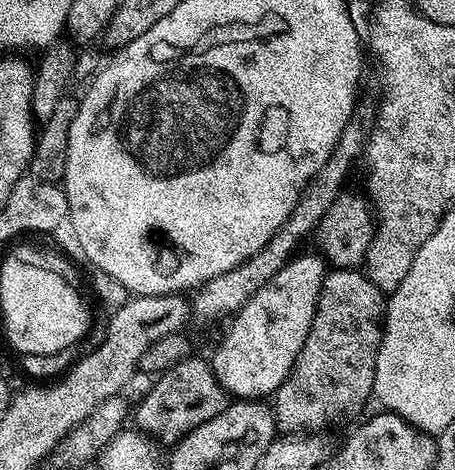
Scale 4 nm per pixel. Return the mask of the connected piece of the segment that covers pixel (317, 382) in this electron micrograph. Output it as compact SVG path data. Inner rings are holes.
M332 269L325 274L316 306L316 316L310 333L286 377L286 381L274 393L276 426L284 433L316 433L327 423L343 417L347 411L360 411L367 399L373 398L372 386L376 372L376 358L384 336L386 295L363 270L342 271Z

